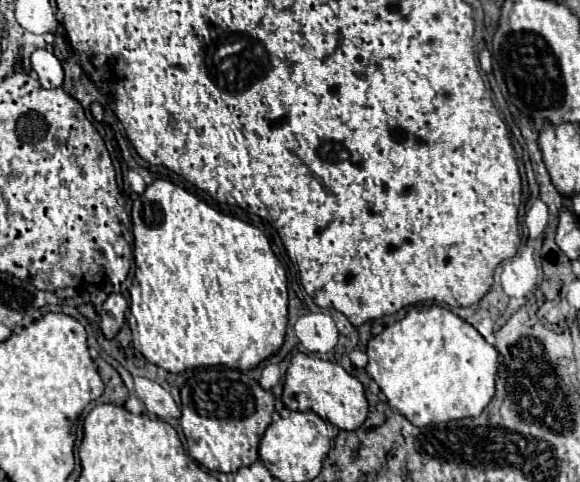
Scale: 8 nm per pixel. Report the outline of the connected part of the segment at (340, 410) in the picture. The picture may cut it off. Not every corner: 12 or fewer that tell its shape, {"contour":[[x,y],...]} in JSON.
{"contour":[[296,353],[282,401],[346,431],[368,415],[362,383]]}

